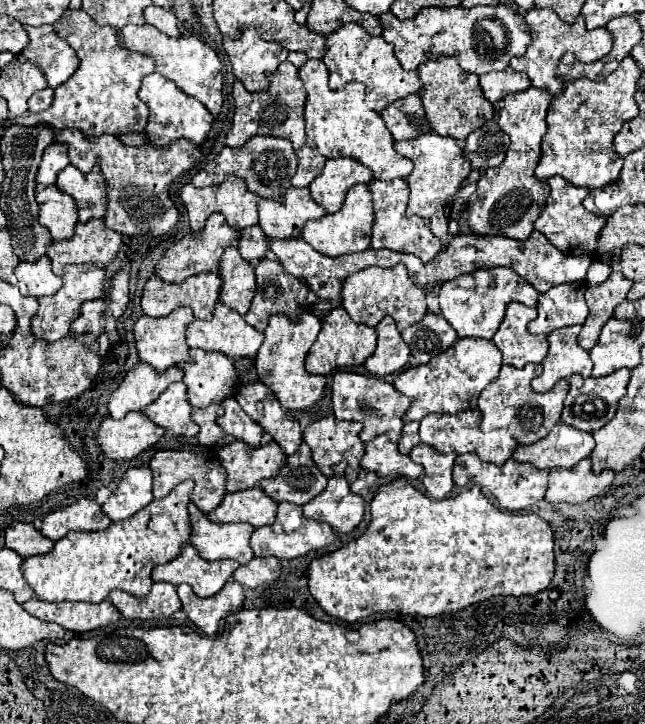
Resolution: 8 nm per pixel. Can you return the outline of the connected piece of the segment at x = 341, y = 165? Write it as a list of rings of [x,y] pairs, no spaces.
[[[331,158],[325,162],[323,172],[311,182],[309,190],[313,200],[325,212],[337,212],[343,204],[347,190],[359,182],[369,182],[373,178],[371,170],[359,166],[353,158]]]

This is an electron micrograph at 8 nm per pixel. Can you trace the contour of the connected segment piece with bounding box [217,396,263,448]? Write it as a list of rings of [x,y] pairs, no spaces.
[[[233,396],[225,398],[221,406],[225,410],[225,414],[217,418],[217,424],[221,426],[221,430],[237,440],[243,440],[251,448],[257,448],[261,444],[263,430],[241,410],[241,406],[235,402]]]

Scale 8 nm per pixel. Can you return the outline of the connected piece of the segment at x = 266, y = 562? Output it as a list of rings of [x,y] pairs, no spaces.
[[[255,556],[249,564],[243,564],[237,568],[233,572],[233,578],[245,588],[257,588],[259,584],[273,582],[279,576],[279,572],[281,572],[281,566],[279,566],[277,558]]]

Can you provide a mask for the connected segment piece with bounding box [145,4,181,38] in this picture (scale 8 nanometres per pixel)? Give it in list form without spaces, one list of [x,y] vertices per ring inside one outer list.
[[[147,6],[145,8],[145,22],[147,24],[151,24],[151,26],[155,26],[157,30],[161,30],[163,34],[167,34],[167,36],[181,36],[179,34],[179,28],[177,28],[177,18],[175,18],[175,14],[171,12],[171,10],[165,10],[165,8],[161,8],[161,6]]]

